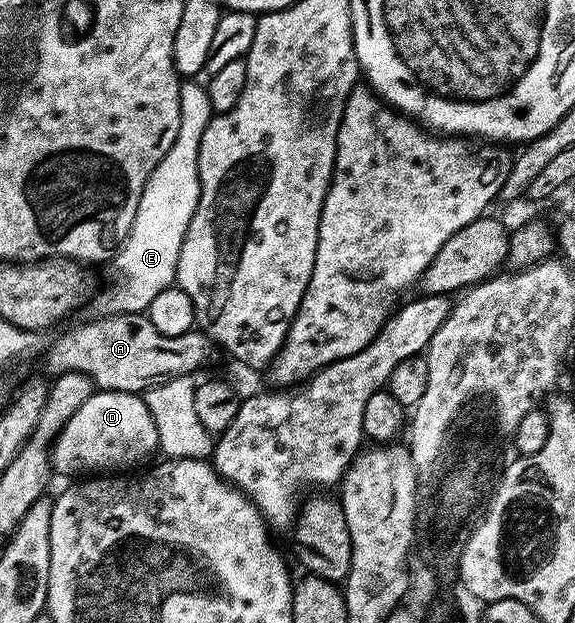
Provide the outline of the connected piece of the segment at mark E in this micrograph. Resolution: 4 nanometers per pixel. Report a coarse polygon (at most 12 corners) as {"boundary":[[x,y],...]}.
{"boundary":[[181,81],[179,135],[139,195],[94,314],[145,313],[177,280],[201,194],[208,88]]}

